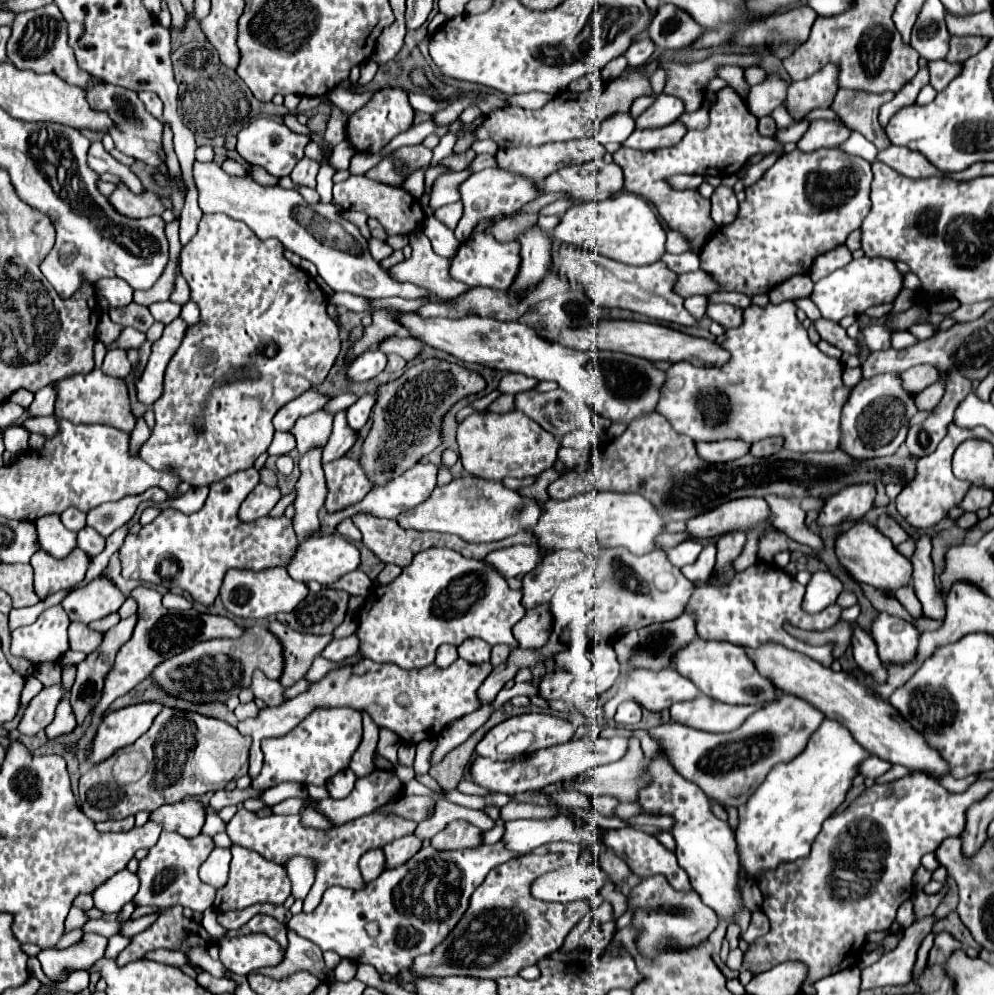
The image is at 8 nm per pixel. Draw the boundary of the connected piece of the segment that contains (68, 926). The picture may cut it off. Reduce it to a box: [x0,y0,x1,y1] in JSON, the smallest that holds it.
[64,907,88,933]

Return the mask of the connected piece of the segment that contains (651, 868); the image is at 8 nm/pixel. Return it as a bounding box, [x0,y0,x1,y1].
[604,829,690,889]

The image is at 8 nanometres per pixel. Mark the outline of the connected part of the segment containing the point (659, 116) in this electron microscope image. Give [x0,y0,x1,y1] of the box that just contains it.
[636,95,684,129]

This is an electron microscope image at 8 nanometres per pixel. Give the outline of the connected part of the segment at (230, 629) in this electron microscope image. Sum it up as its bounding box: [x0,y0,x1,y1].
[78,587,244,757]

